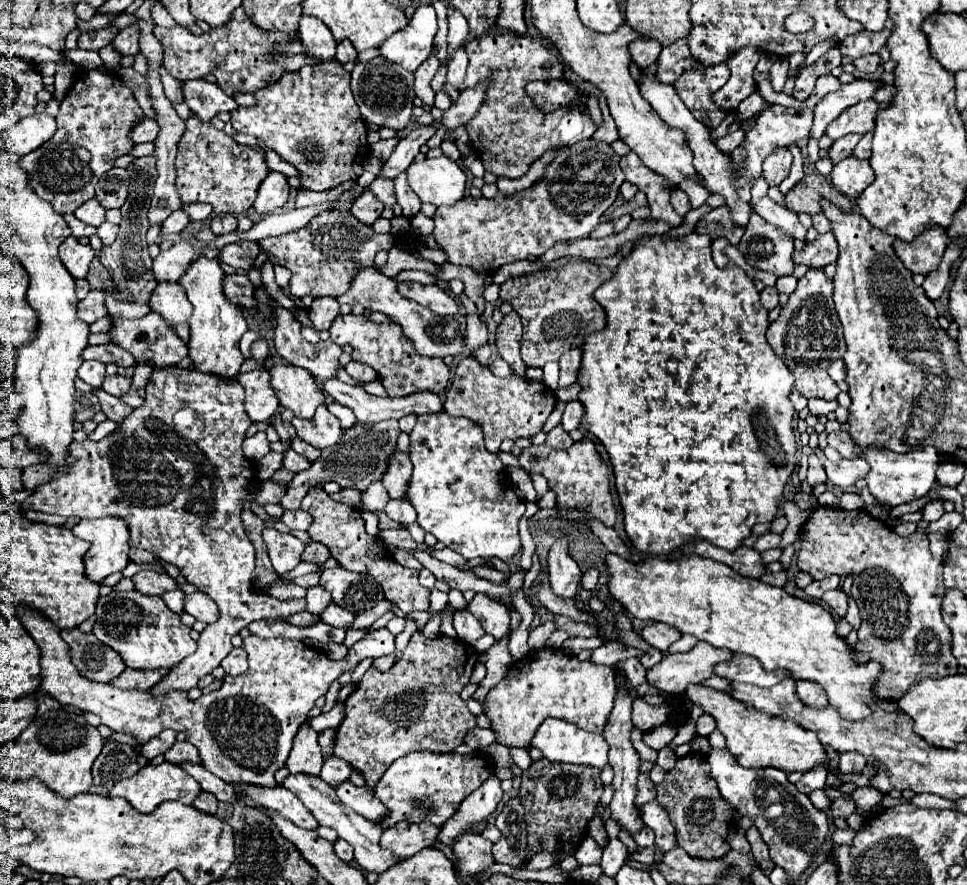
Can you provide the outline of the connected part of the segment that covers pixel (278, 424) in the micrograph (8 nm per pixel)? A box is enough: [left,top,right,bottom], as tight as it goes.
[271,413,295,447]

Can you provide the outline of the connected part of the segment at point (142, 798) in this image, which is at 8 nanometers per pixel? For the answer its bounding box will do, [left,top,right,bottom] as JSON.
[109,761,201,813]

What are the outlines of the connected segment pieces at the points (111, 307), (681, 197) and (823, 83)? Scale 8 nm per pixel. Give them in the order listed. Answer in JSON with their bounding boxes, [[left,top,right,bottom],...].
[[105,295,151,319],[670,188,691,217],[801,75,841,107]]

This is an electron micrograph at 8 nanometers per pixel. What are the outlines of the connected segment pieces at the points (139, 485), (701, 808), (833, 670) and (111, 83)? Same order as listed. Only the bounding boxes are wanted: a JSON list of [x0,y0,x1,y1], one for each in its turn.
[[23,365,305,695],[657,753,735,859],[605,553,883,721],[21,69,145,213]]

